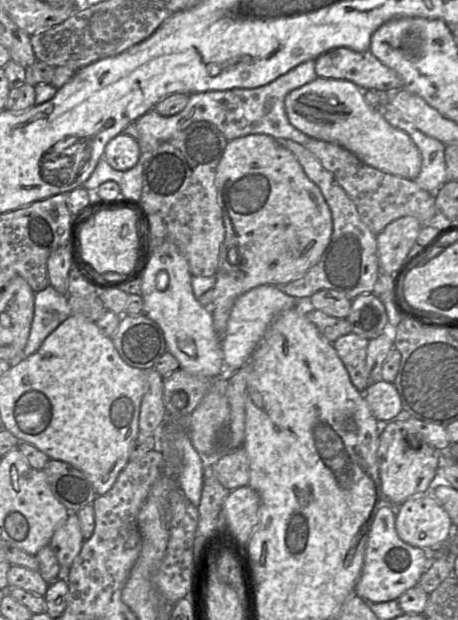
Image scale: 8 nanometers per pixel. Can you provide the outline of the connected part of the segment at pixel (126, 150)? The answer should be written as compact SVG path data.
M121 133L108 142L103 157L115 170L127 171L137 164L140 155L138 141Z

